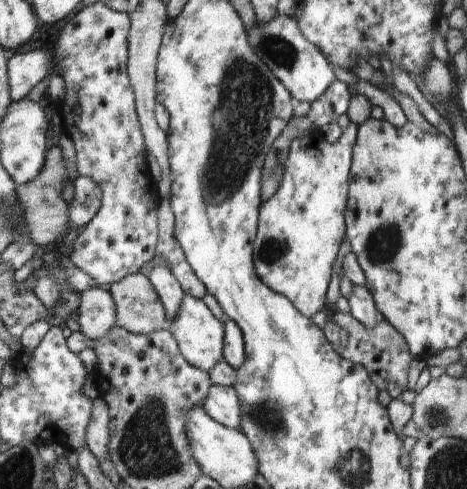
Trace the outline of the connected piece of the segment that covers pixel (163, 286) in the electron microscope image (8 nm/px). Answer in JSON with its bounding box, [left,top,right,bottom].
[148,256,185,323]

